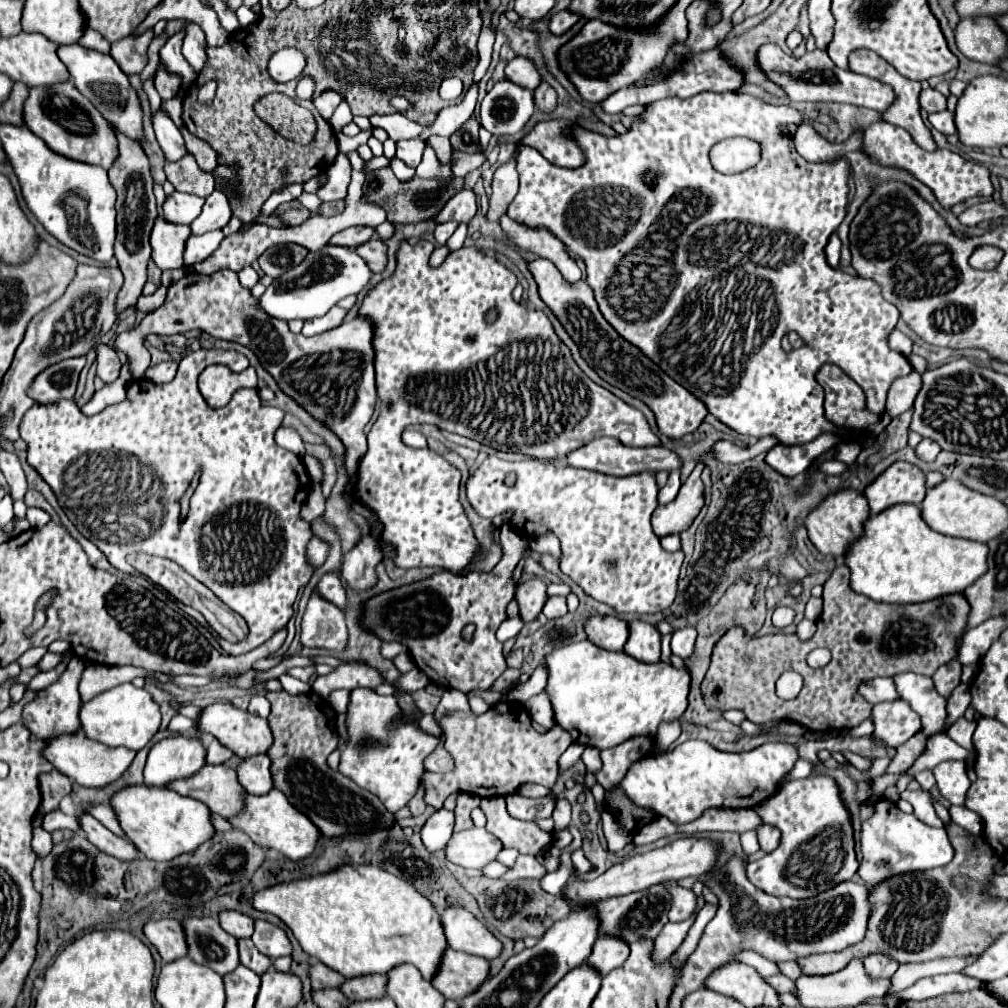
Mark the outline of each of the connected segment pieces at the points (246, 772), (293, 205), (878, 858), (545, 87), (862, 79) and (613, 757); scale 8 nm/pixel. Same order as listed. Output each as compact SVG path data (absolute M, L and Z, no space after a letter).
M259 754L257 758L243 760L243 764L237 768L237 776L249 794L261 796L273 790L271 760L267 754Z
M291 200L290 202L279 204L273 214L279 216L287 226L299 226L305 220L309 220L309 216L311 216L311 212L299 200Z
M887 798L877 800L873 814L867 820L863 820L859 842L863 858L857 874L863 878L867 886L879 886L881 882L905 872L921 872L945 866L955 856L955 850L943 828L929 828L927 824L919 822L913 814L901 812L897 804Z
M541 82L539 88L533 92L533 96L535 96L535 106L541 112L549 114L549 112L553 112L557 108L557 94L549 84Z
M763 44L757 50L757 62L761 72L783 88L791 102L845 102L855 106L867 106L879 112L885 112L895 102L895 92L889 84L869 78L865 74L839 70L825 50L815 48L813 52L805 52L801 58L785 54L777 44Z
M631 738L619 746L603 750L601 752L603 768L597 772L597 782L605 790L611 790L617 782L621 782L629 764L633 764L643 756L649 756L651 750L653 750L653 738Z

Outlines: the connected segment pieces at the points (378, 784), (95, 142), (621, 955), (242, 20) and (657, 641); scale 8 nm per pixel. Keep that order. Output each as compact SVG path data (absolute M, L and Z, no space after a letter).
M373 688L351 690L345 726L349 740L341 750L339 772L375 794L387 810L397 812L415 796L425 772L423 760L437 748L439 738L425 734L415 724L403 722L397 698L379 696Z
M63 82L59 86L31 88L23 112L25 126L33 134L37 134L53 152L103 168L111 168L115 164L119 150L117 136L113 134L111 124L95 110L95 106L87 98L79 94L79 90L71 82Z
M599 934L593 952L589 956L589 962L605 976L613 968L621 966L629 956L629 944L623 938L615 938L611 934Z
M241 6L241 8L237 8L237 18L239 18L239 24L241 24L241 28L247 28L247 26L251 26L255 20L257 20L257 16L255 16L255 12L251 10L251 8L247 8L247 6Z
M635 620L631 622L631 638L625 646L625 652L639 662L655 664L661 656L661 634L653 624Z

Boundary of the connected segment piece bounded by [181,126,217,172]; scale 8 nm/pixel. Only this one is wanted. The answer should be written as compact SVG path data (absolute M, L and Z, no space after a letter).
M181 126L181 134L185 138L187 150L195 156L199 168L205 172L212 172L217 166L217 152L205 140L191 134L185 126Z

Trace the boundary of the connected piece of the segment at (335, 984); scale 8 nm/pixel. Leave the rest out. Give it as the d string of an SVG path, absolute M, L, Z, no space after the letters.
M311 960L311 986L313 990L325 990L325 988L339 988L343 984L343 976L329 966L325 966L319 960Z

